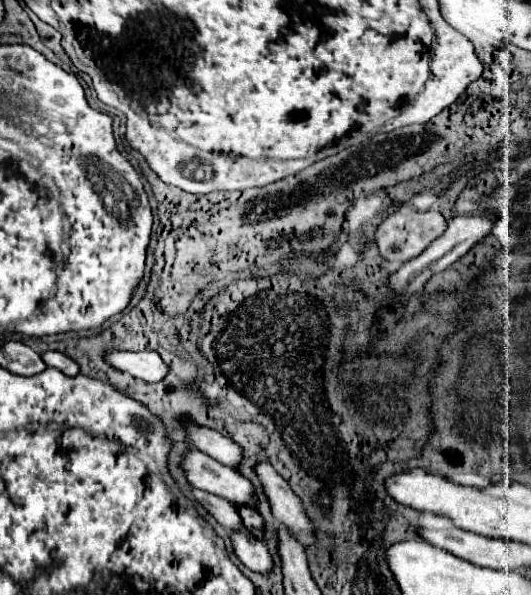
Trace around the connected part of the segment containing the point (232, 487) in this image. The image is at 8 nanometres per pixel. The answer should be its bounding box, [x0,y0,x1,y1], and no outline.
[182,449,258,507]

